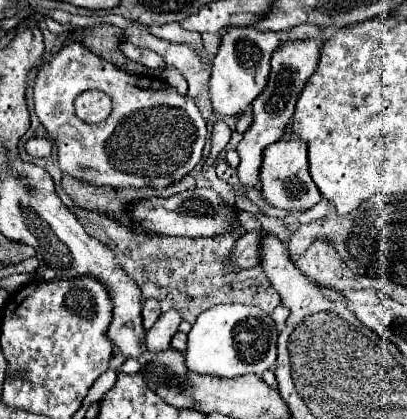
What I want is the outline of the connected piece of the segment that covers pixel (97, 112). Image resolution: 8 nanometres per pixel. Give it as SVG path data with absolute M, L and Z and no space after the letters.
M99 90L81 92L75 98L75 112L83 122L103 122L103 118L111 114L111 98Z

